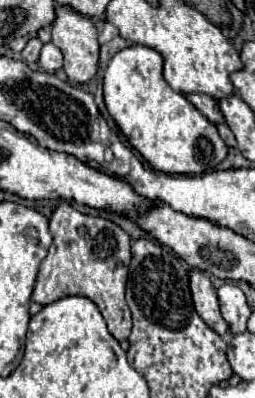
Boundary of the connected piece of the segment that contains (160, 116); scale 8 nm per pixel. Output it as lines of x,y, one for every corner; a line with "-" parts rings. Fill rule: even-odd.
136,44
120,50
108,64
104,74
104,102
110,116
116,120
128,142
150,162
150,166
158,172
166,174
202,174
214,170
228,154
226,144
218,136
216,126
202,114
198,108
182,94
170,88
170,84
162,76
164,58
148,46

